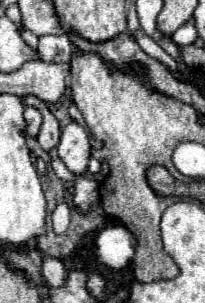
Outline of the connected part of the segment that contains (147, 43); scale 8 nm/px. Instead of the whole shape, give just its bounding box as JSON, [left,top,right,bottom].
[133,30,178,71]

